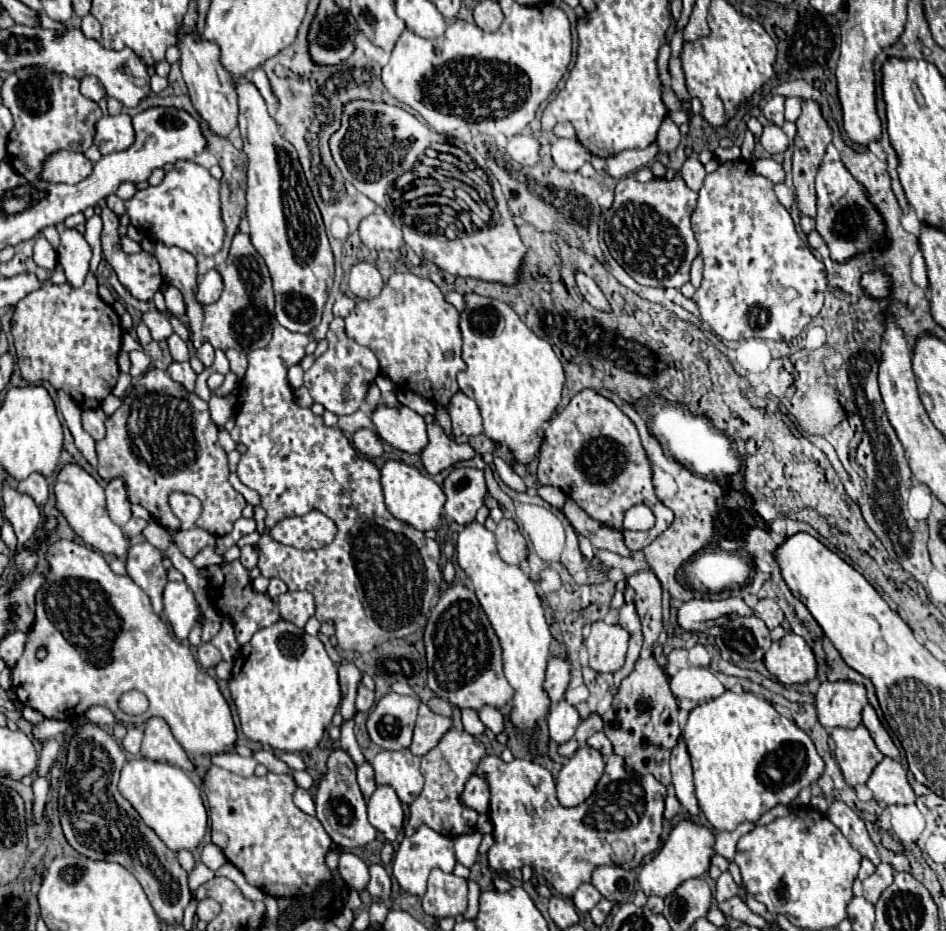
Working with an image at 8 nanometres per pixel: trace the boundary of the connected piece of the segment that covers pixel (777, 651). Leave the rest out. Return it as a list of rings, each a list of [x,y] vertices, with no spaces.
[[[789,632],[781,640],[773,642],[765,654],[767,670],[785,686],[803,684],[815,678],[815,656],[807,642]]]

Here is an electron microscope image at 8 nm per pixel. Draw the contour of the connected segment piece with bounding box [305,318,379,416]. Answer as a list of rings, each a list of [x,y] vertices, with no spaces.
[[[333,318],[327,332],[329,348],[315,360],[315,364],[305,372],[305,386],[313,396],[313,402],[323,404],[329,412],[337,416],[347,416],[359,410],[367,396],[369,386],[379,374],[379,362],[369,348],[359,346],[355,340],[347,338],[343,318]]]

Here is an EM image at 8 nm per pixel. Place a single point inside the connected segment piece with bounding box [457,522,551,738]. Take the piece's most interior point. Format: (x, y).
(509, 598)

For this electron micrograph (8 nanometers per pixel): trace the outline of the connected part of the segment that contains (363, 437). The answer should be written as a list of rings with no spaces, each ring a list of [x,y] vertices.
[[[361,428],[353,434],[353,444],[355,448],[365,454],[367,458],[377,458],[383,454],[383,444],[379,440],[379,436],[373,432],[373,430],[367,430],[367,428]]]

